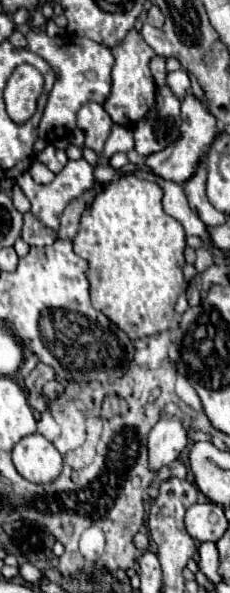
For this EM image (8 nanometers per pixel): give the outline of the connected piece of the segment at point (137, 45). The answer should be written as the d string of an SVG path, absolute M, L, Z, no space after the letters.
M131 29L127 39L123 39L123 43L111 51L115 55L115 65L113 65L113 73L111 73L113 89L103 107L109 113L109 117L113 119L113 123L129 127L129 124L134 125L143 119L155 103L155 79L149 71L149 63L155 57L155 51L145 43L145 39L135 29Z

